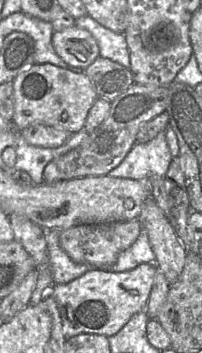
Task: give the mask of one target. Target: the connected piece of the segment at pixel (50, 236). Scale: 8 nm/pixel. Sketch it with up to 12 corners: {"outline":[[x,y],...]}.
{"outline":[[58,229],[45,230],[55,284],[93,269],[73,261],[60,247]]}

